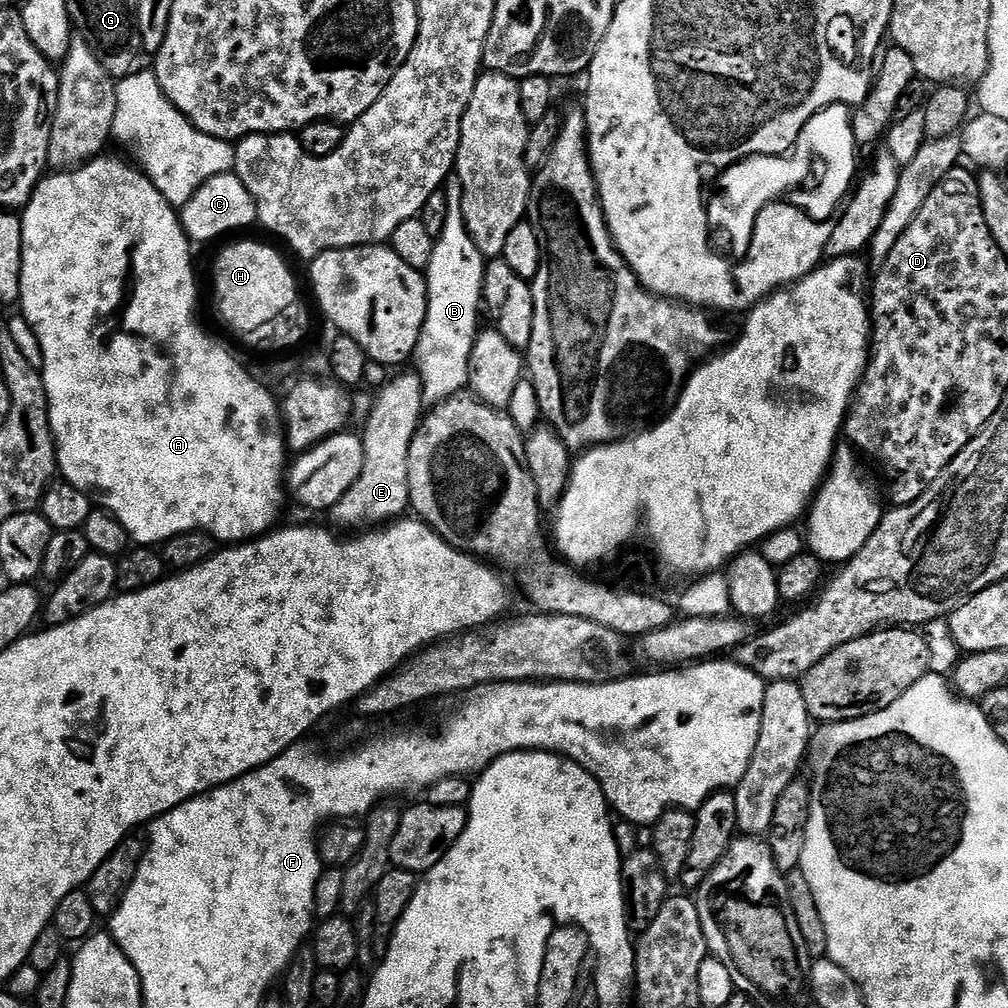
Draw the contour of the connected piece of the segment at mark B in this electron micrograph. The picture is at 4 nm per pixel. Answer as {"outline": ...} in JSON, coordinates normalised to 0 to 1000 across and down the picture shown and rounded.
{"outline":[[[445,175],[440,187],[444,192],[445,214],[442,216],[441,227],[433,238],[427,264],[423,267],[423,319],[419,323],[419,331],[411,350],[411,365],[421,380],[421,396],[425,399],[444,397],[465,384],[466,351],[477,324],[476,310],[478,313],[480,296],[482,255],[471,242],[459,218],[460,189],[456,175]]]}

